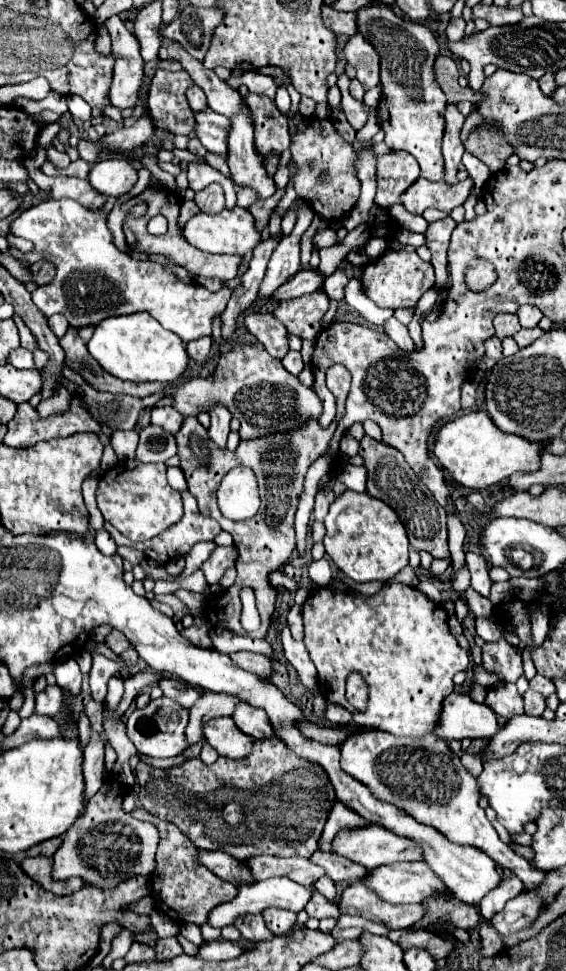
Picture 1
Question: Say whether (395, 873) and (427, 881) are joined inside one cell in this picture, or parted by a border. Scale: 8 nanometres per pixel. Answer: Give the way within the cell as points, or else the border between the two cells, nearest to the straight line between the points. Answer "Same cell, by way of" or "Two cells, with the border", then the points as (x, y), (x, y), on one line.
Same cell, by way of (411, 876)

